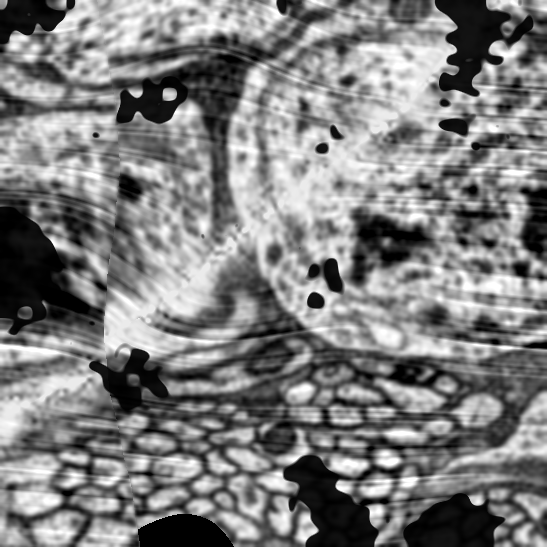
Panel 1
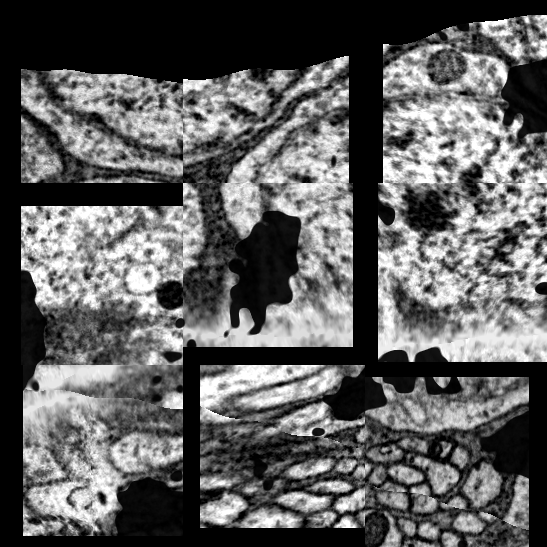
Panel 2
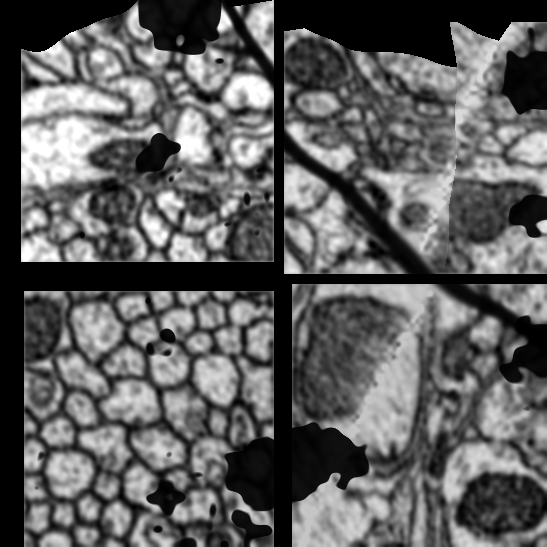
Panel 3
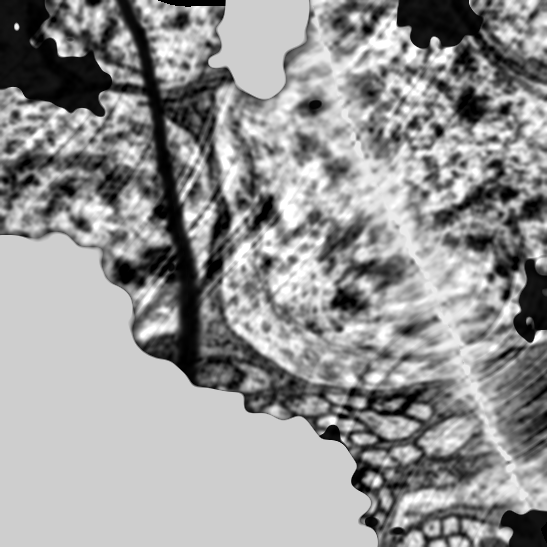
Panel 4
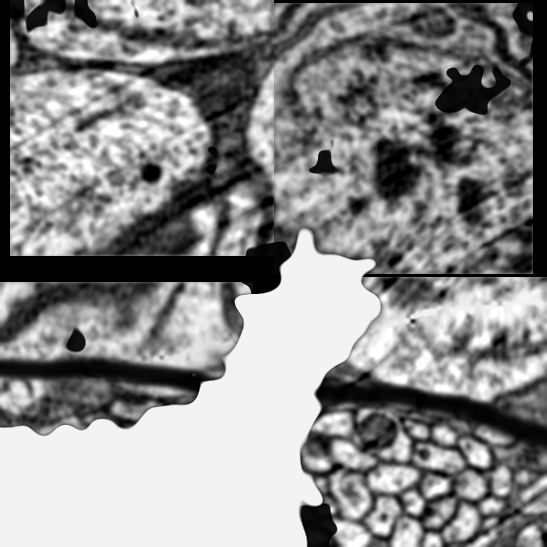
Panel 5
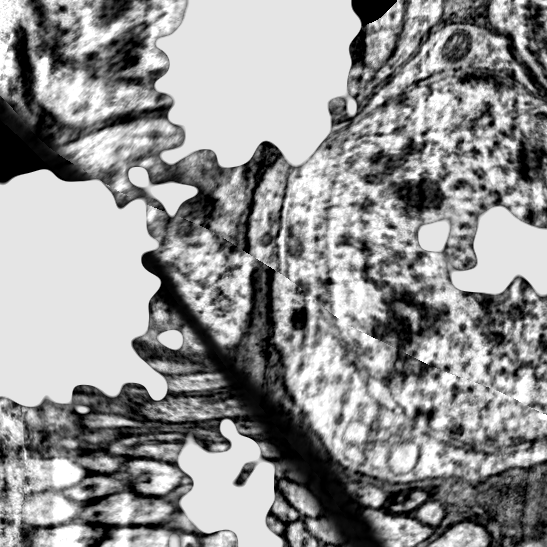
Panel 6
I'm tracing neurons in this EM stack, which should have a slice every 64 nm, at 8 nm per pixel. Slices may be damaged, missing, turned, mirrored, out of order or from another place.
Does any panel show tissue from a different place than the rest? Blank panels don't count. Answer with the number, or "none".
3

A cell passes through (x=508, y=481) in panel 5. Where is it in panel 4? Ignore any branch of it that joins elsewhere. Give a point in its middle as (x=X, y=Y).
(x=386, y=500)

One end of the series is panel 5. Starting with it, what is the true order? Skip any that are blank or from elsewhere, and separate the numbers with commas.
5, 2, 1, 6, 4

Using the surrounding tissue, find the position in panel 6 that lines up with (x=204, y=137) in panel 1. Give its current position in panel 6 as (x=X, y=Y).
(x=235, y=186)

